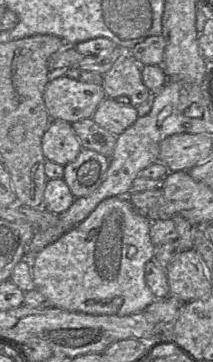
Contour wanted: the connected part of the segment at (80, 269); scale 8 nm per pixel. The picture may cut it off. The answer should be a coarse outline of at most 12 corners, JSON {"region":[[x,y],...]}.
{"region":[[128,197],[31,258],[57,309],[118,316],[156,299],[157,249]]}

